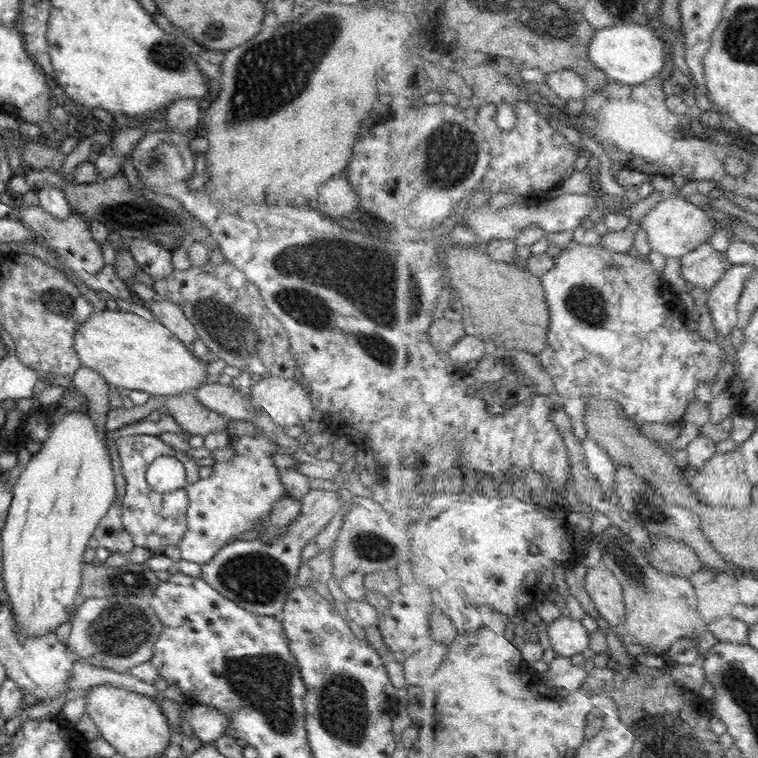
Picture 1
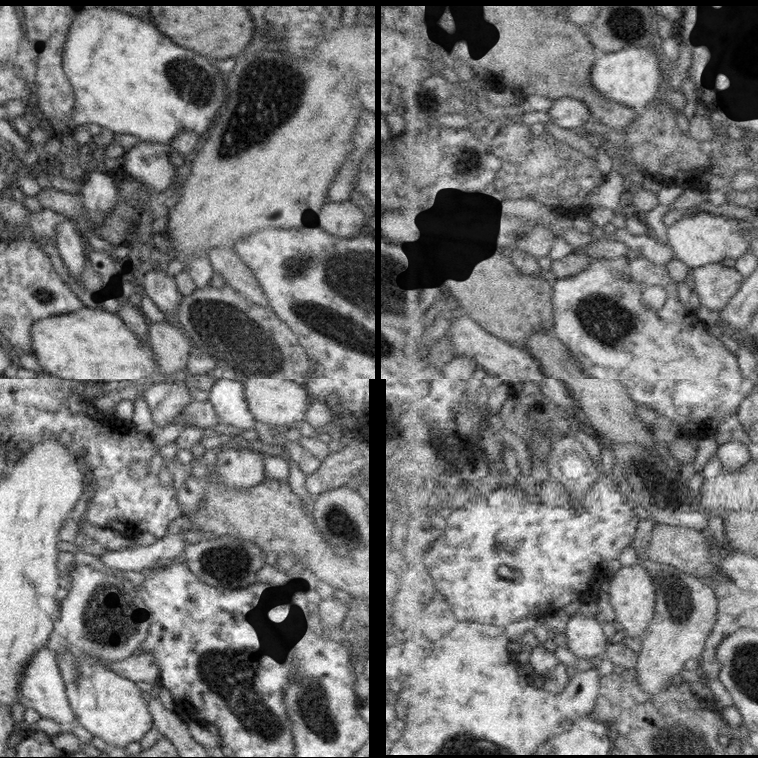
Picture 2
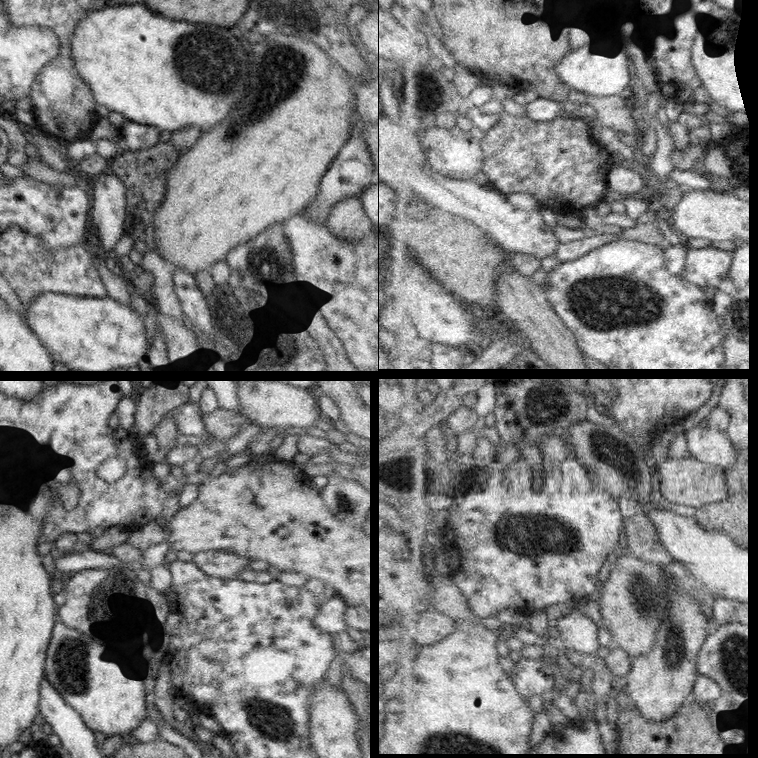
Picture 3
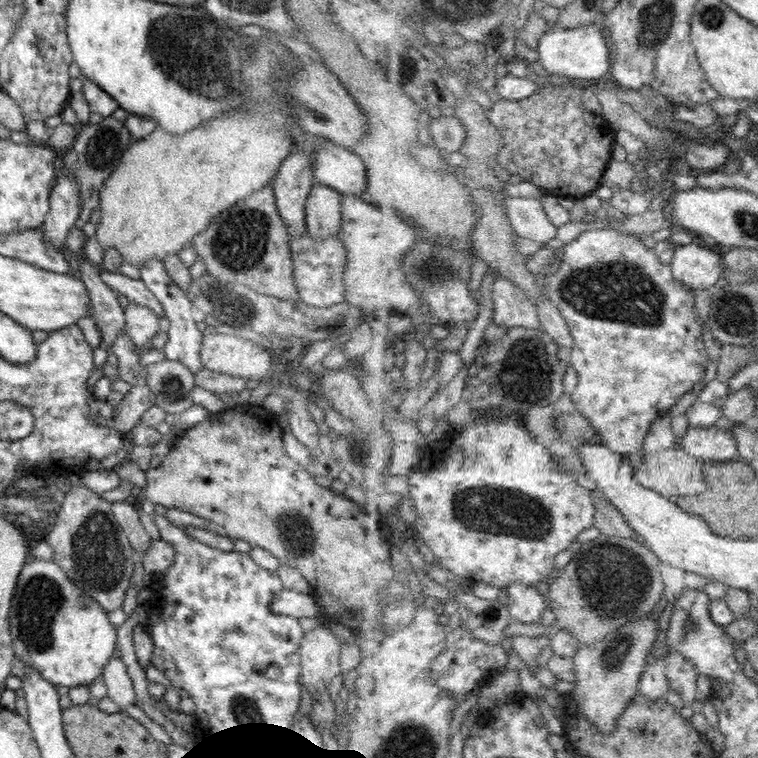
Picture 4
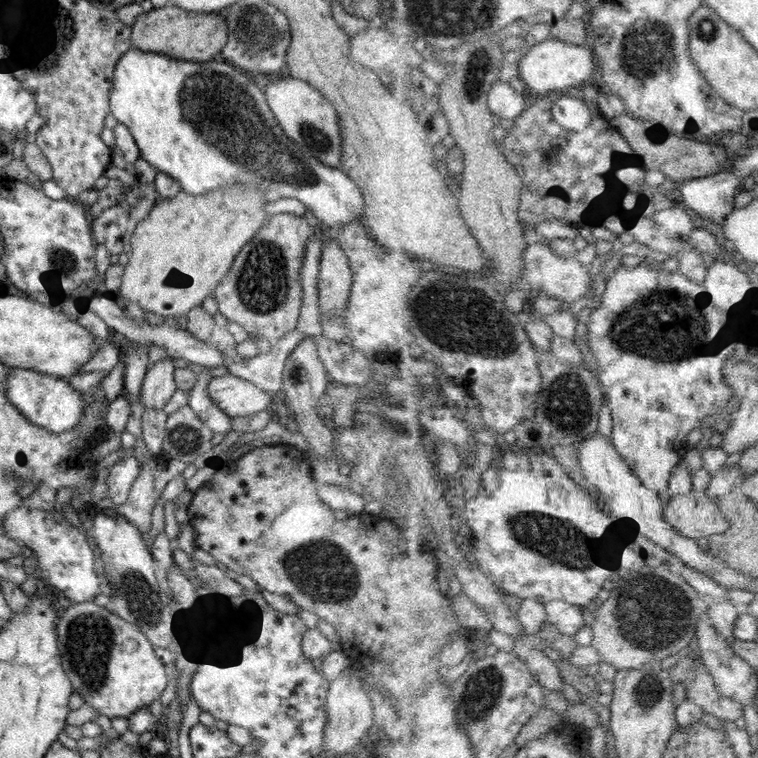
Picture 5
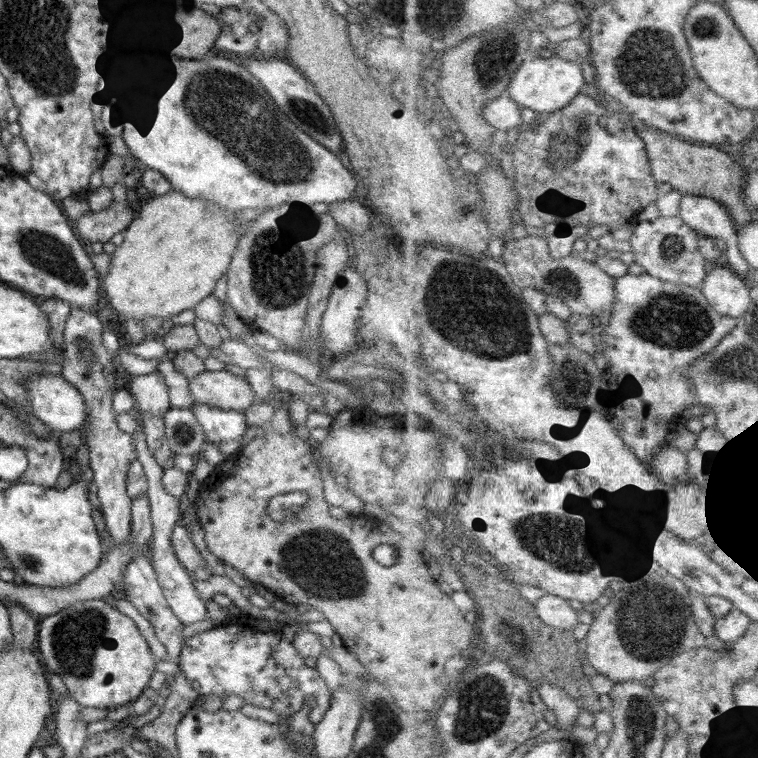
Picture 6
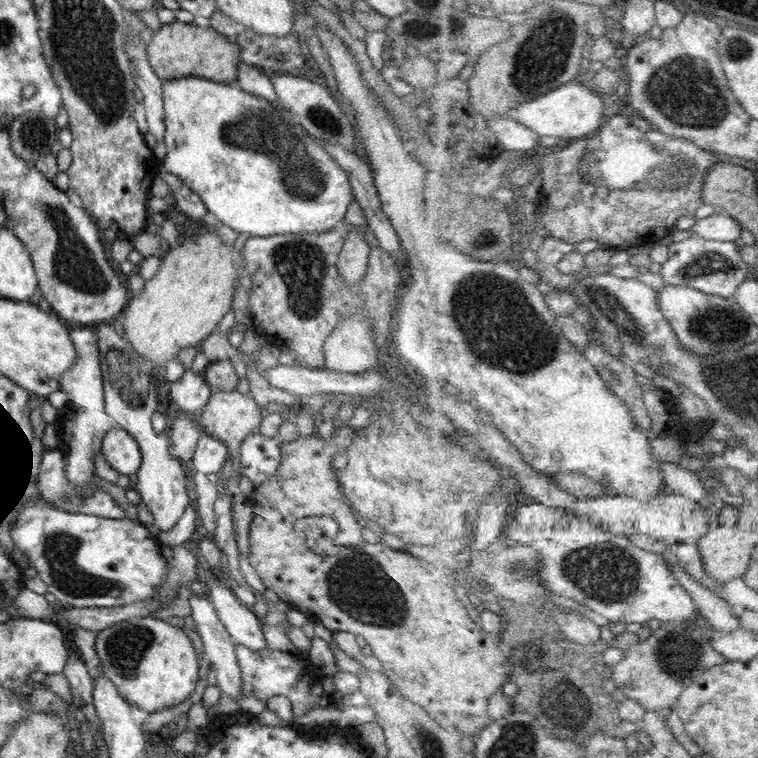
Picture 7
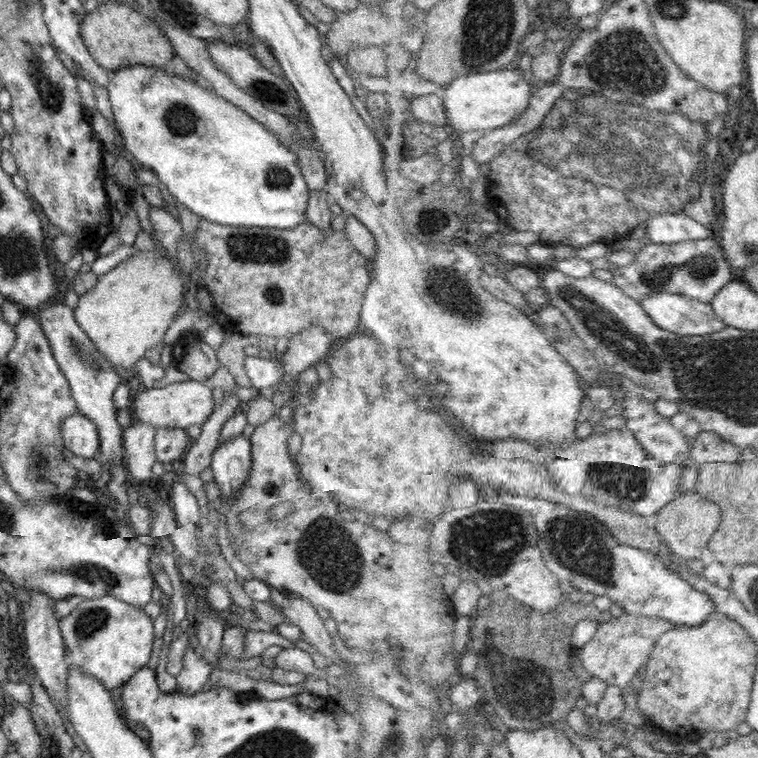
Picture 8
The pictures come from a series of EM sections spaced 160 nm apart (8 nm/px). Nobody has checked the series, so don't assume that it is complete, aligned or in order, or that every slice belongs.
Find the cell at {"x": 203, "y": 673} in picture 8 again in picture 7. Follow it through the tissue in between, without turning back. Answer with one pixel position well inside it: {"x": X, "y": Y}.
{"x": 219, "y": 652}

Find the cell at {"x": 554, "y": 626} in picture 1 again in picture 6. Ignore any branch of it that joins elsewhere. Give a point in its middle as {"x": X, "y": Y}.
{"x": 555, "y": 611}

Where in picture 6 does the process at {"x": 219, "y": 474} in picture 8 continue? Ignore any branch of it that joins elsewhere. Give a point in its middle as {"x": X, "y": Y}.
{"x": 226, "y": 430}

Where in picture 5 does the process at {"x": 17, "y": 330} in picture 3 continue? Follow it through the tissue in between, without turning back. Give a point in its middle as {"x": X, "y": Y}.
{"x": 49, "y": 402}

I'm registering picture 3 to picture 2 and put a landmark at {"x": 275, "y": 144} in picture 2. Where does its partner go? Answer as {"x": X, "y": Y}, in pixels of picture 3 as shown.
{"x": 287, "y": 115}

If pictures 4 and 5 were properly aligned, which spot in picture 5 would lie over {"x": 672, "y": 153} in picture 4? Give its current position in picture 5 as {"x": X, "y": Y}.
{"x": 689, "y": 171}

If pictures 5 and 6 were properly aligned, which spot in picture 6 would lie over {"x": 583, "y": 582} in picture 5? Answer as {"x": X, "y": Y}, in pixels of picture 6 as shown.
{"x": 583, "y": 583}

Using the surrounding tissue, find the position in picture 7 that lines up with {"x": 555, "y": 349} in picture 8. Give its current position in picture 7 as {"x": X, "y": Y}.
{"x": 600, "y": 371}

